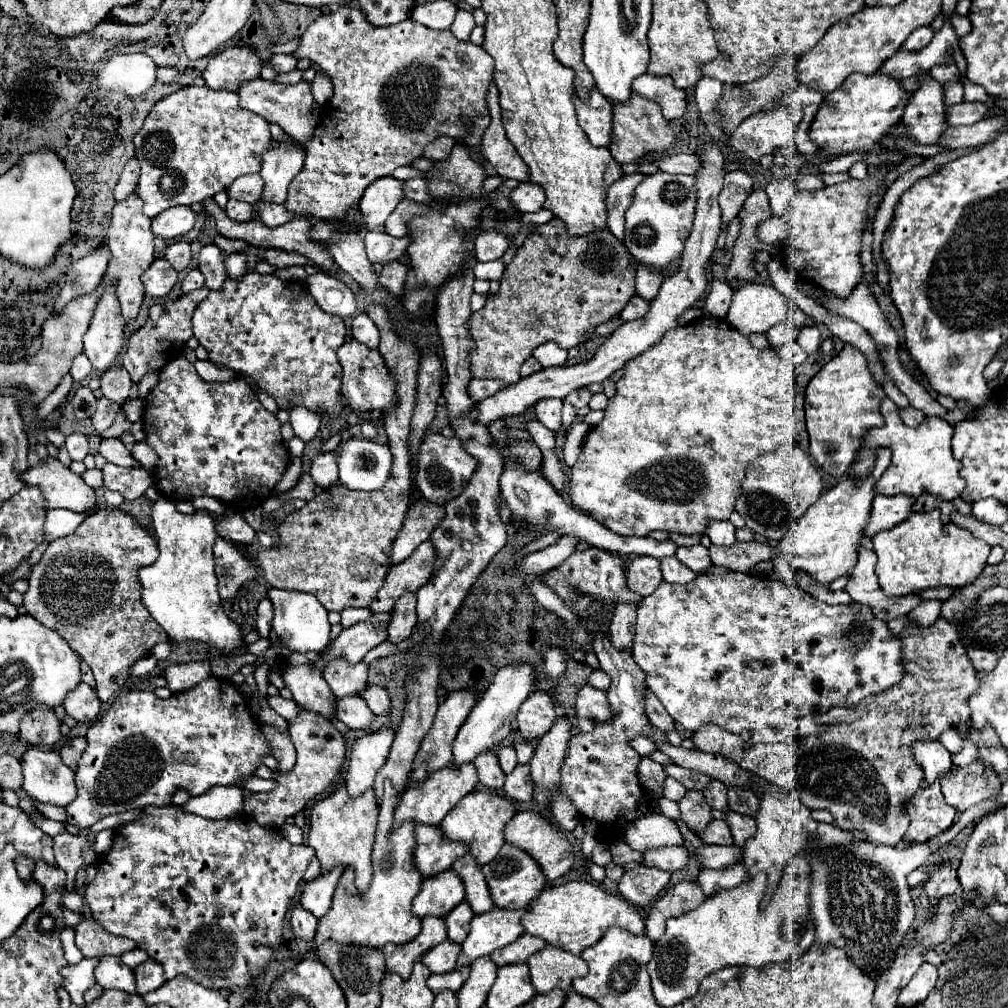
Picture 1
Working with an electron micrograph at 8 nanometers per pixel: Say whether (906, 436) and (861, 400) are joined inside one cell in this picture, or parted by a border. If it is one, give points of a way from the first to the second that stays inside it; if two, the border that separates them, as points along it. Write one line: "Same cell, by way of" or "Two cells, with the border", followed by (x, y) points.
Two cells, with the border (845, 477), (851, 465), (855, 462), (865, 431), (873, 427), (884, 426), (885, 420), (881, 415), (880, 406), (881, 401), (886, 396)

